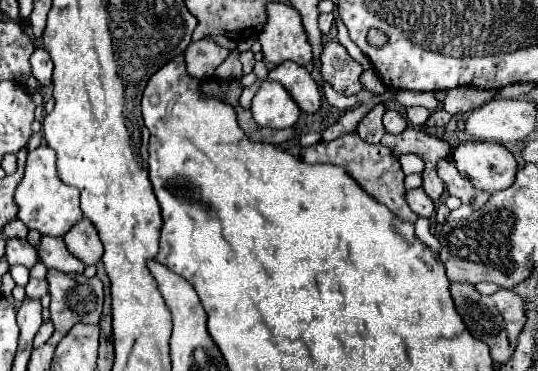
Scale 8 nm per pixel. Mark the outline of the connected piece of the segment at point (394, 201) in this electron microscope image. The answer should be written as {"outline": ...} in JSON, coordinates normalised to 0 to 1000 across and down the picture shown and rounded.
{"outline":[[[649,356],[638,361],[615,383],[589,383],[582,394],[567,394],[559,404],[559,431],[571,442],[619,442],[619,447],[634,447],[645,458],[645,469],[664,485],[664,496],[701,544],[716,550],[738,588],[753,593],[753,598],[771,598],[775,582],[764,571],[764,561],[757,555],[753,539],[753,507],[749,507],[749,458],[742,442],[742,426],[727,410],[727,399],[708,394],[708,388],[682,388],[675,383],[664,356]]]}

